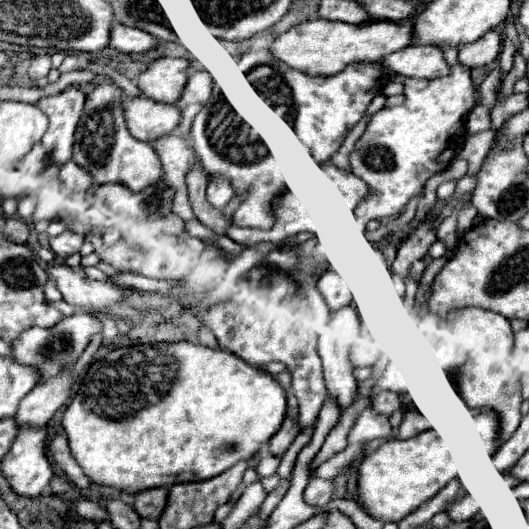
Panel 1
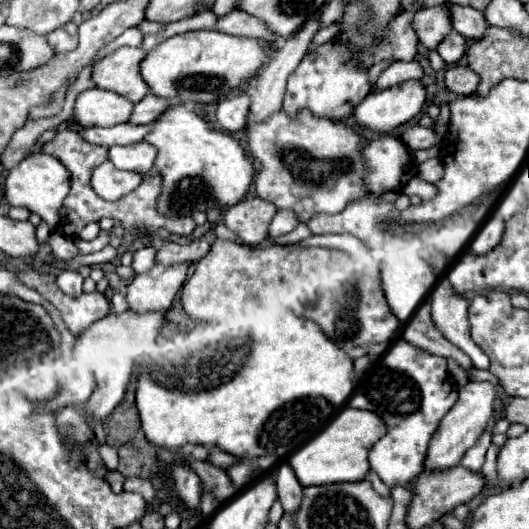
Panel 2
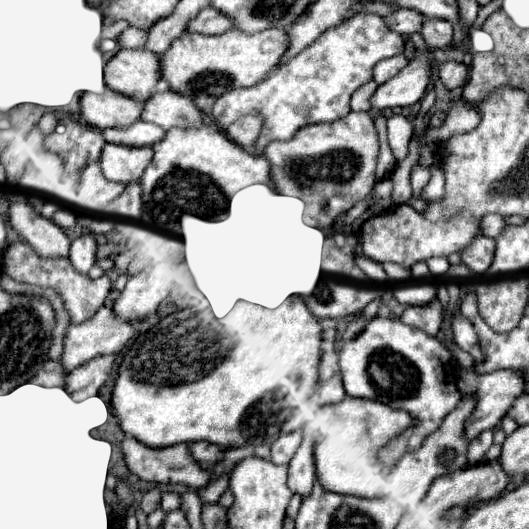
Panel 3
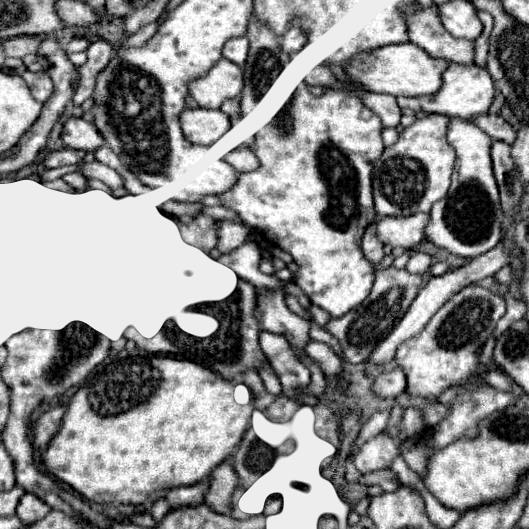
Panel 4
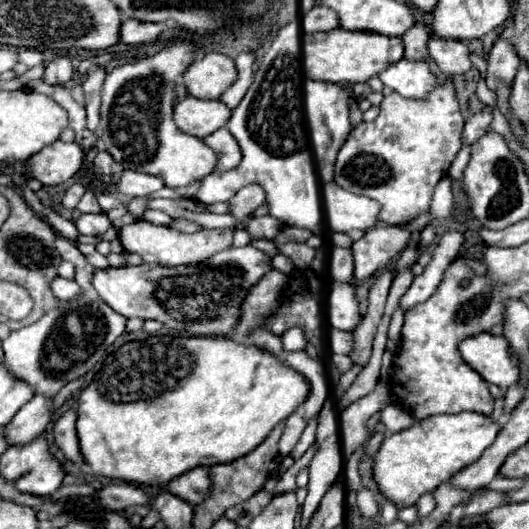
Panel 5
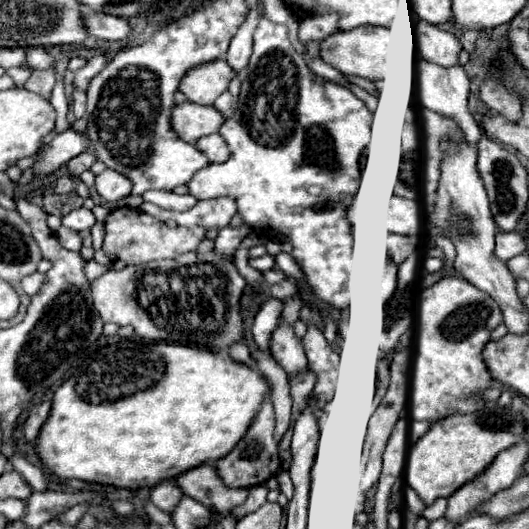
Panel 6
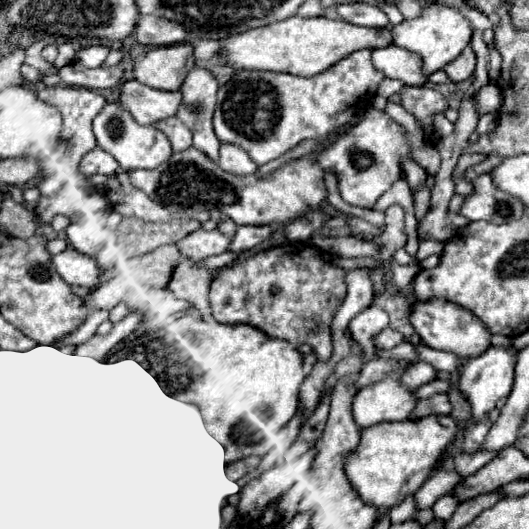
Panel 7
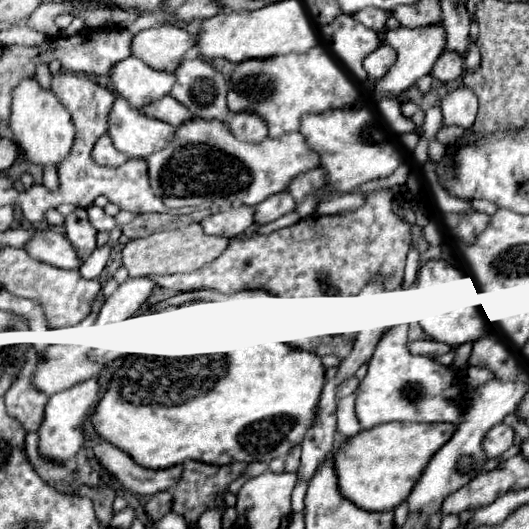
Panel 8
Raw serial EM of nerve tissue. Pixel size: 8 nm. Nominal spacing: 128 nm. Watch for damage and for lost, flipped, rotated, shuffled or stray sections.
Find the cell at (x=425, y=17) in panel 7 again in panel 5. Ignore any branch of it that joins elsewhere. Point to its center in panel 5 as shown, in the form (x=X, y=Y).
(x=466, y=11)

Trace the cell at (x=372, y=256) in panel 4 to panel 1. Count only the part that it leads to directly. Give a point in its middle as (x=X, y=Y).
(x=338, y=287)

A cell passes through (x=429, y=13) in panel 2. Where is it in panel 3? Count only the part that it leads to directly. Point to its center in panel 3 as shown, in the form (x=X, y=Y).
(x=405, y=21)

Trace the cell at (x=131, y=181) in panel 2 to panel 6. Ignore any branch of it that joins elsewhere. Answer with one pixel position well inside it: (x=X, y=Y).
(x=84, y=162)

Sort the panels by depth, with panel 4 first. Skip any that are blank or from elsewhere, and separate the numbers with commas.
4, 6, 5, 1, 7, 8, 3, 2

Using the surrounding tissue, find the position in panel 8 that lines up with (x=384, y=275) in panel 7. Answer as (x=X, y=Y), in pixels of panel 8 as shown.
(x=405, y=254)

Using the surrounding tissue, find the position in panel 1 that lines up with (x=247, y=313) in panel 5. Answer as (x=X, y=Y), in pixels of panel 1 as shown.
(x=215, y=329)

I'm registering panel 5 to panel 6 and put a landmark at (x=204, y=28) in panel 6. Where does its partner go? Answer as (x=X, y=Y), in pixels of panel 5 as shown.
(x=218, y=28)

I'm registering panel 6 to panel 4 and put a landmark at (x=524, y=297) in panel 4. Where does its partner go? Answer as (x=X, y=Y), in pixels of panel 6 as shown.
(x=524, y=298)

